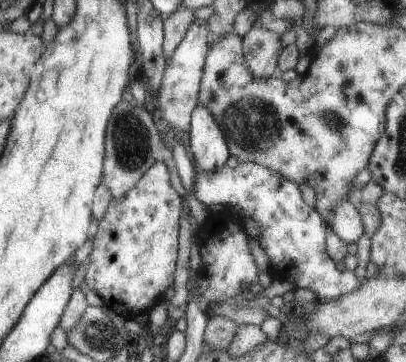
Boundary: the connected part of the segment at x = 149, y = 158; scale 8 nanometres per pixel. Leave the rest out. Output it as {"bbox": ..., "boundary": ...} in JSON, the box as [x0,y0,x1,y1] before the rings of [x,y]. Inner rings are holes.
{"bbox":[101,101,172,200],"boundary":[[[121,101],[112,109],[112,115],[106,125],[104,135],[104,167],[101,168],[101,183],[108,189],[112,199],[120,200],[127,192],[146,174],[146,171],[158,159],[172,159],[170,151],[164,147],[159,133],[150,115],[150,105],[138,106],[133,101],[128,103]]]}

